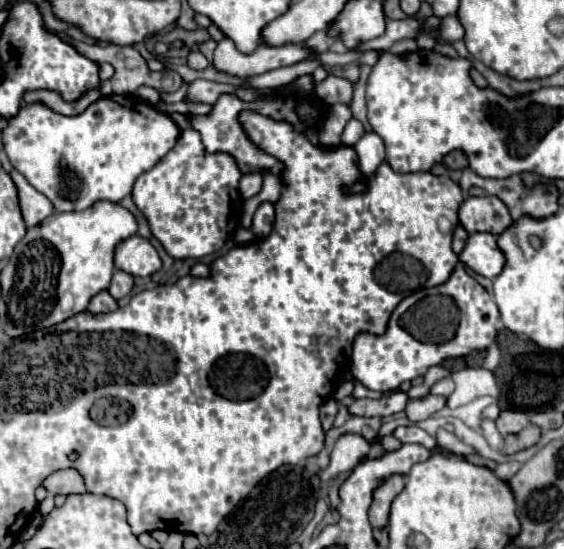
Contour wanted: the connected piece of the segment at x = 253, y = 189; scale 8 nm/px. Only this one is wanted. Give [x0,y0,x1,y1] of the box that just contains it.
[239,173,263,199]

